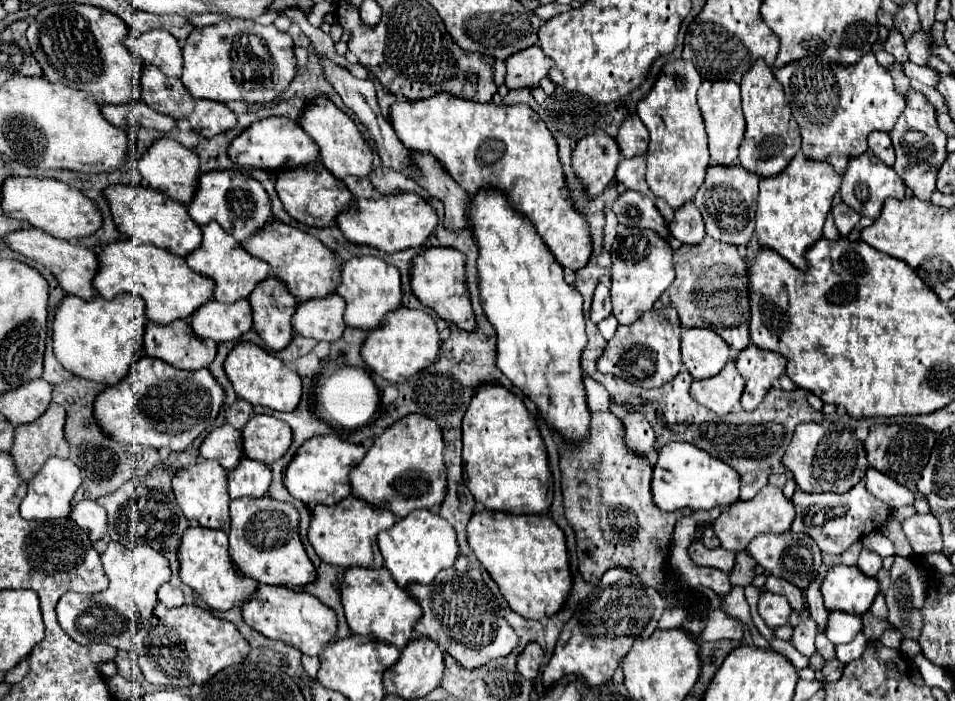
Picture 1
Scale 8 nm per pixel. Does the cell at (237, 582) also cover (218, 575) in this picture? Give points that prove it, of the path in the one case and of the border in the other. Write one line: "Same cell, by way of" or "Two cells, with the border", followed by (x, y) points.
Same cell, by way of (228, 582)

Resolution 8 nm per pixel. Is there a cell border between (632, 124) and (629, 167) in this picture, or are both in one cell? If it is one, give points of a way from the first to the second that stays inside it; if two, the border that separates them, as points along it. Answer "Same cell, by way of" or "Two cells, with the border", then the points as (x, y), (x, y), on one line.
Two cells, with the border (622, 156), (626, 158), (633, 158), (634, 156), (646, 155)

